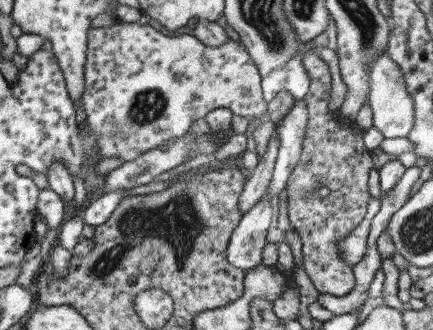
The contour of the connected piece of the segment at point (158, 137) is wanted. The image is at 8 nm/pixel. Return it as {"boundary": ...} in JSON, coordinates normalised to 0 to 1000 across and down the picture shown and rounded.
{"boundary":[[[282,64],[273,73],[259,73],[256,82],[210,85],[203,94],[203,124],[199,124],[203,155],[199,155],[199,197],[194,197],[194,282],[189,282],[192,330],[199,342],[199,382],[208,397],[222,406],[222,430],[231,448],[236,476],[275,476],[291,491],[309,488],[319,473],[379,439],[388,424],[402,424],[425,412],[441,388],[441,376],[473,355],[473,348],[501,324],[524,324],[540,348],[554,348],[573,358],[575,367],[591,364],[610,342],[619,339],[619,312],[610,306],[605,276],[605,236],[591,206],[587,182],[577,176],[577,161],[559,127],[540,124],[527,115],[508,139],[471,136],[453,109],[420,103],[416,109],[383,109],[367,91],[360,91],[346,73],[326,76],[319,67],[296,70]]]}

